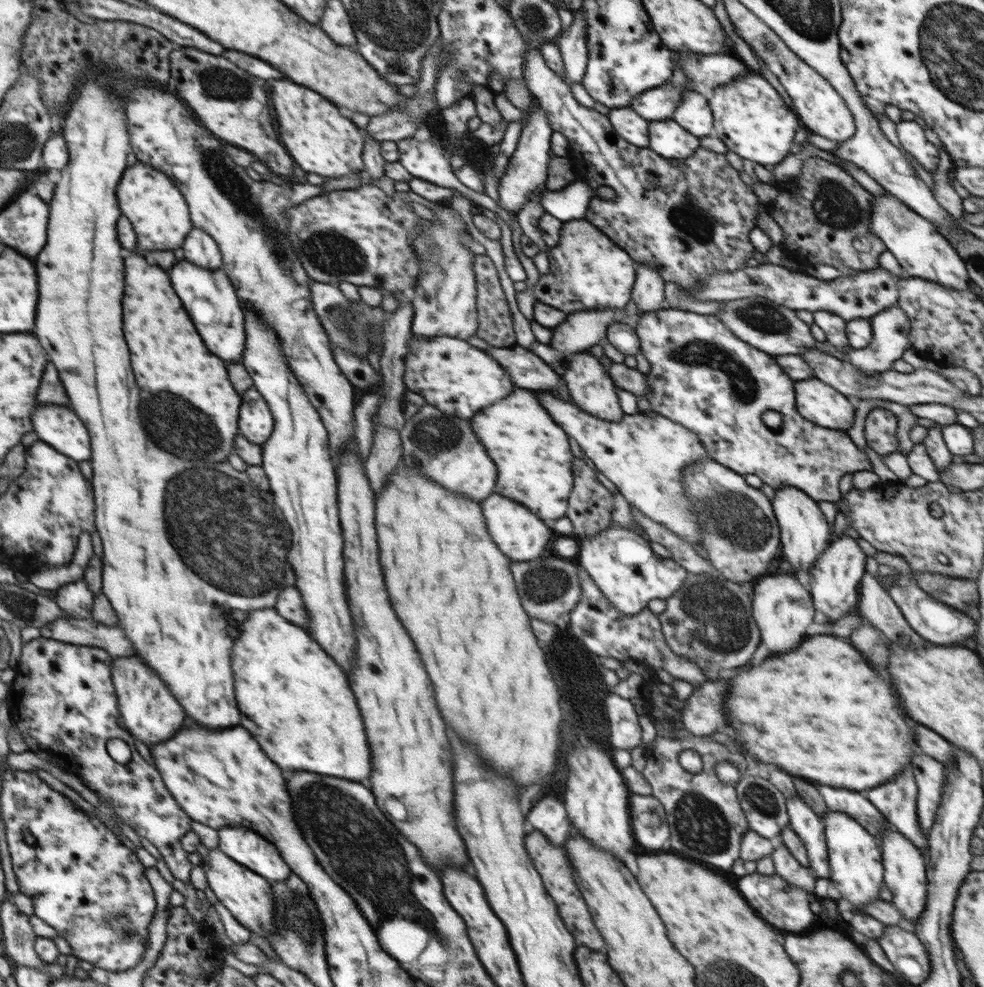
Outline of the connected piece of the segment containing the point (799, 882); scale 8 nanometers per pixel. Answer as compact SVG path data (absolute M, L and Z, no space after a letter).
M780 842L776 843L776 847L771 854L775 873L782 877L786 882L813 892L815 890L815 878L811 877L810 870L802 866L794 855Z

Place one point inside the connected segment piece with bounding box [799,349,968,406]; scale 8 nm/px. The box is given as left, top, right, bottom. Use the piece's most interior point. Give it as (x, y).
(922, 386)

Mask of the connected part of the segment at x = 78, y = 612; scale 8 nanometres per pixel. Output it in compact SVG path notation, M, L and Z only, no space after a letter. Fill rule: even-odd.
M84 578L66 584L56 590L55 603L75 619L90 619L94 596Z

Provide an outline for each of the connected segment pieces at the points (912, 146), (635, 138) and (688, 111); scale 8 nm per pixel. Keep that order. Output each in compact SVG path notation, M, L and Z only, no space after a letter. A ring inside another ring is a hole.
M900 121L896 123L900 144L910 153L918 163L930 172L935 172L940 159L938 148L928 142L920 124L915 121Z
M612 108L607 115L608 121L619 136L633 146L647 148L649 146L648 122L638 116L630 108Z
M688 92L688 94L684 94L680 106L676 106L672 120L678 122L690 134L702 138L712 132L712 114L712 110L706 104L706 98L702 94Z

